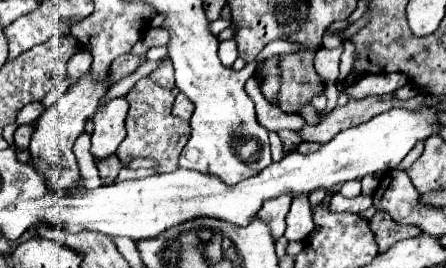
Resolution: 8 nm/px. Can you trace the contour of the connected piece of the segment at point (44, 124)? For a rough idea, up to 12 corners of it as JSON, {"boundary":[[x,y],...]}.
{"boundary":[[86,73],[38,119],[32,165],[76,187],[74,141],[110,89]]}

